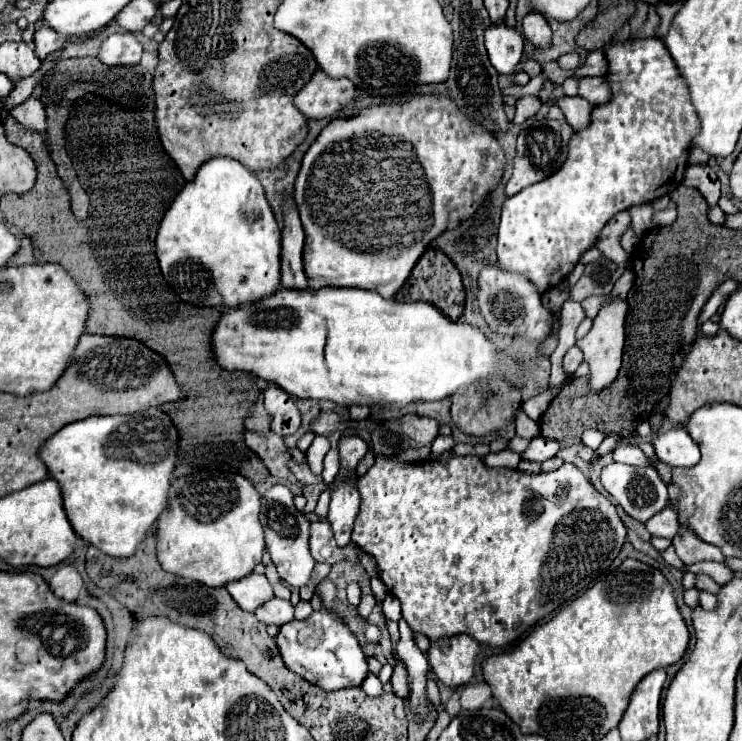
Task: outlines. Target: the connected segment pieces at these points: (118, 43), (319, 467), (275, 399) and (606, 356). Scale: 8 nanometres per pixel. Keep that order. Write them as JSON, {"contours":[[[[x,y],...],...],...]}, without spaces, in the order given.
{"contours":[[[[111,34],[99,48],[99,60],[107,66],[133,66],[139,64],[143,46],[135,34]]],[[[315,436],[315,440],[313,440],[313,444],[309,446],[309,450],[307,450],[307,462],[309,462],[309,468],[311,468],[311,472],[313,474],[321,474],[323,472],[323,458],[325,458],[325,454],[329,452],[329,440],[327,438],[323,438],[323,436]]],[[[269,384],[265,390],[265,408],[273,416],[271,430],[275,434],[285,438],[301,426],[301,416],[293,398],[275,384]]],[[[613,296],[611,300],[605,300],[589,334],[583,340],[577,340],[577,348],[583,353],[583,360],[589,365],[589,387],[591,390],[607,388],[619,373],[621,358],[623,358],[623,346],[625,346],[625,316],[627,316],[627,300]]]]}

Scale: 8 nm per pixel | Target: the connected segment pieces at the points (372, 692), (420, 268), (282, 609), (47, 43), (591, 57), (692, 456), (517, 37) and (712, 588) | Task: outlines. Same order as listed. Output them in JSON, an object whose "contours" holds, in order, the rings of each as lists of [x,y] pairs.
{"contours":[[[[371,672],[365,676],[365,680],[363,680],[361,688],[363,688],[369,696],[379,696],[379,692],[383,692],[383,686],[381,686],[379,678],[377,678],[375,674],[371,674]]],[[[427,248],[425,254],[419,258],[415,268],[411,270],[409,280],[405,286],[397,292],[399,302],[429,302],[435,304],[449,320],[459,320],[463,314],[463,304],[465,304],[465,288],[459,276],[459,270],[453,266],[453,262],[439,250]]],[[[271,598],[265,604],[261,604],[261,608],[255,610],[255,618],[261,620],[263,624],[283,626],[293,620],[293,604],[289,600]]],[[[41,26],[41,28],[35,30],[31,48],[33,48],[33,52],[39,56],[39,60],[45,60],[51,52],[61,50],[65,44],[67,44],[67,38],[65,38],[63,34],[55,32],[55,30],[49,28],[49,26]]],[[[595,50],[595,52],[587,54],[585,64],[579,66],[573,76],[577,76],[577,78],[583,78],[583,76],[605,76],[605,72],[607,72],[605,54],[603,54],[603,50]]],[[[671,428],[665,432],[655,434],[651,440],[657,456],[661,462],[669,466],[681,466],[681,468],[691,468],[699,462],[699,446],[691,440],[685,428]]],[[[505,22],[489,24],[485,30],[485,48],[489,52],[489,60],[499,74],[513,76],[517,64],[523,56],[523,34],[515,26],[507,26]]],[[[697,574],[697,578],[695,578],[695,588],[699,588],[699,590],[707,590],[707,592],[711,592],[711,594],[717,594],[717,590],[721,588],[713,578],[709,578],[709,576],[705,576],[705,574]]]]}

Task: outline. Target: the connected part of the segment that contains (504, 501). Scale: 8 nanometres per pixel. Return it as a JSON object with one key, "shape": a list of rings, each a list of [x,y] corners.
{"shape":[[[377,456],[375,464],[367,470],[367,474],[359,476],[357,490],[361,494],[361,508],[355,520],[355,528],[351,534],[351,542],[361,548],[363,552],[371,554],[377,562],[379,578],[387,584],[389,594],[393,594],[403,608],[403,620],[413,628],[413,632],[425,634],[431,642],[449,638],[455,634],[467,634],[473,636],[481,644],[489,646],[509,646],[515,642],[523,632],[527,632],[533,624],[543,620],[547,614],[563,608],[569,600],[581,596],[589,586],[597,582],[597,578],[611,566],[611,562],[617,558],[627,528],[617,516],[615,506],[601,496],[593,484],[587,480],[587,476],[573,464],[563,464],[555,472],[541,472],[541,474],[525,474],[519,470],[509,468],[487,468],[483,464],[481,456],[449,456],[443,462],[437,460],[425,460],[425,462],[403,462],[399,458],[383,458]]]}

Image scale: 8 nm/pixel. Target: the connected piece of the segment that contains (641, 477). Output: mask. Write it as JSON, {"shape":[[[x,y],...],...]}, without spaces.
{"shape":[[[611,462],[601,470],[601,484],[631,518],[637,518],[641,522],[647,522],[651,516],[661,512],[669,500],[667,486],[659,478],[657,470],[651,466],[629,466],[629,464]]]}

